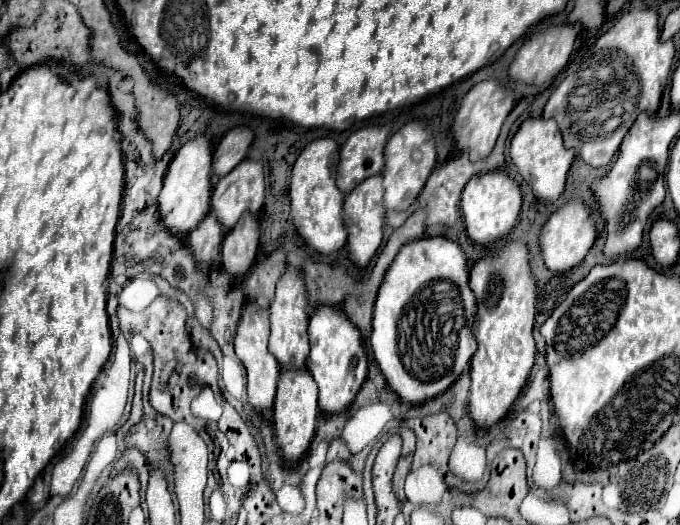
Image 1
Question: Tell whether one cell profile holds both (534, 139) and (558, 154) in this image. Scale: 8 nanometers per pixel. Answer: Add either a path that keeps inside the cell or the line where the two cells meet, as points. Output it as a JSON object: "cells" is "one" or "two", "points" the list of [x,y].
{"cells":"one","points":[[548,141]]}

